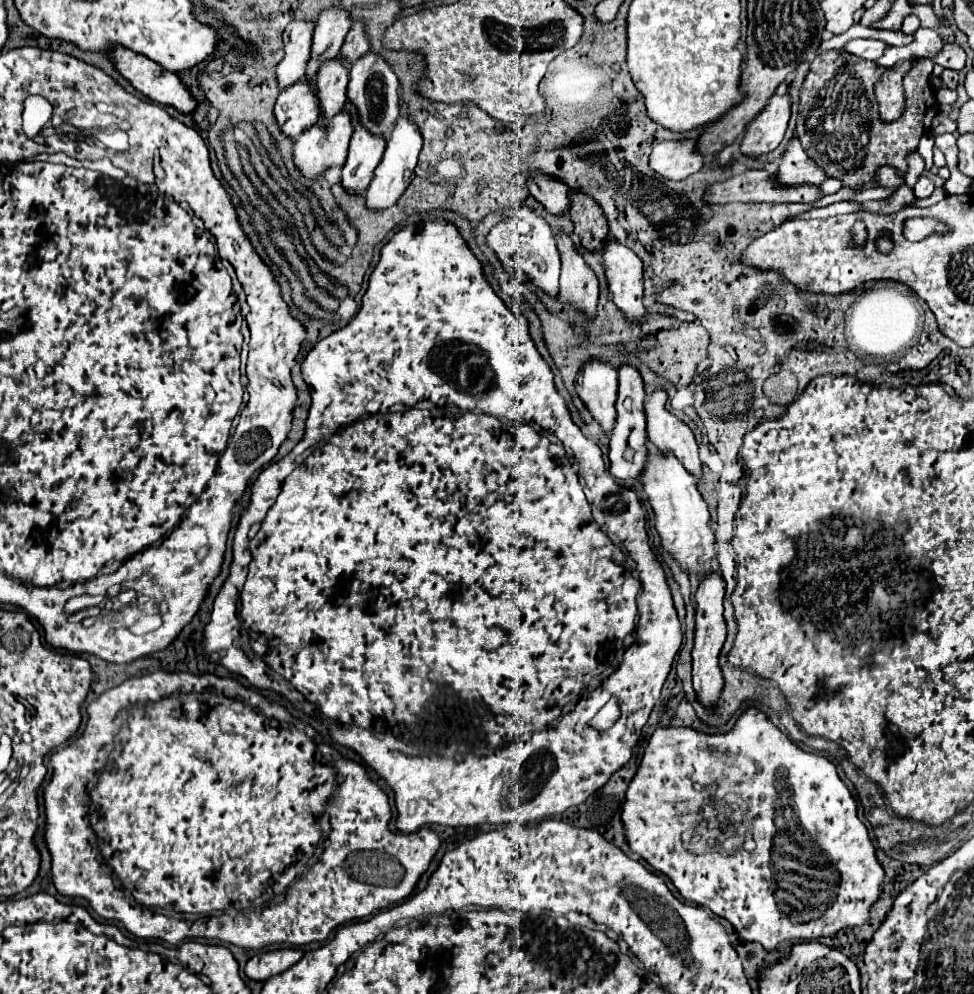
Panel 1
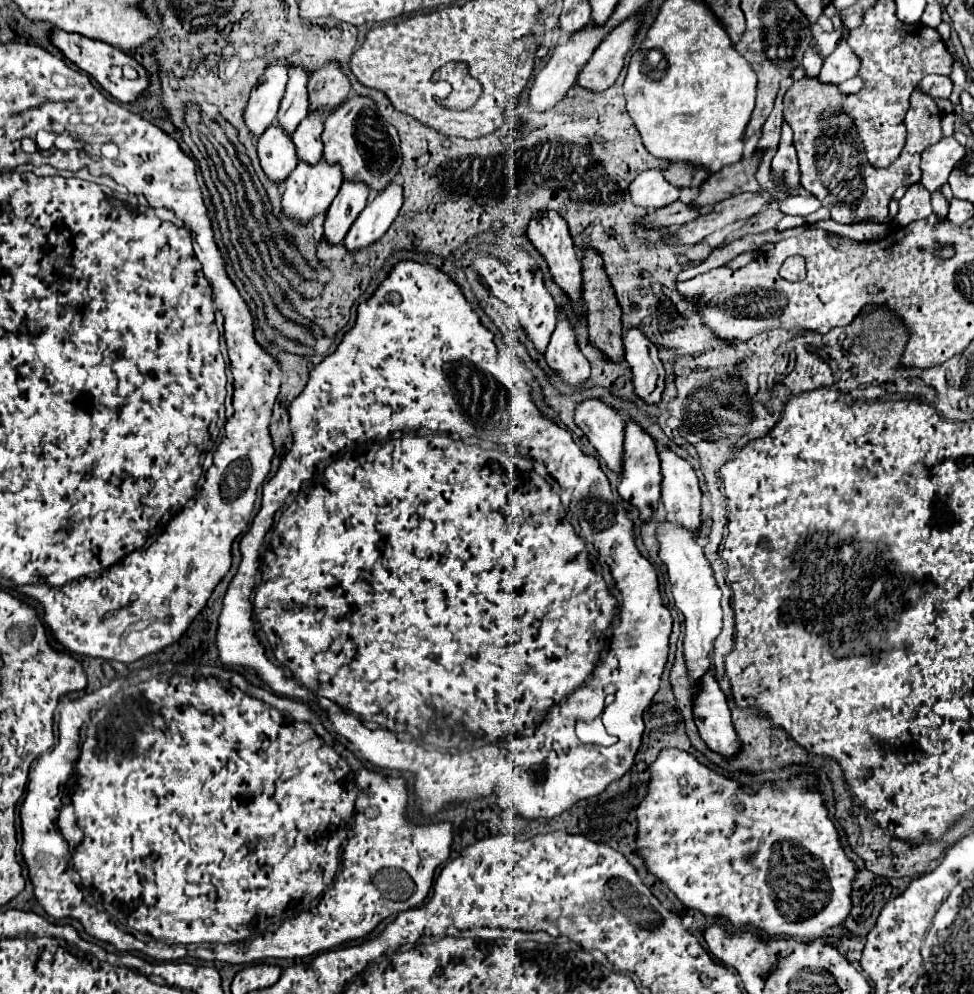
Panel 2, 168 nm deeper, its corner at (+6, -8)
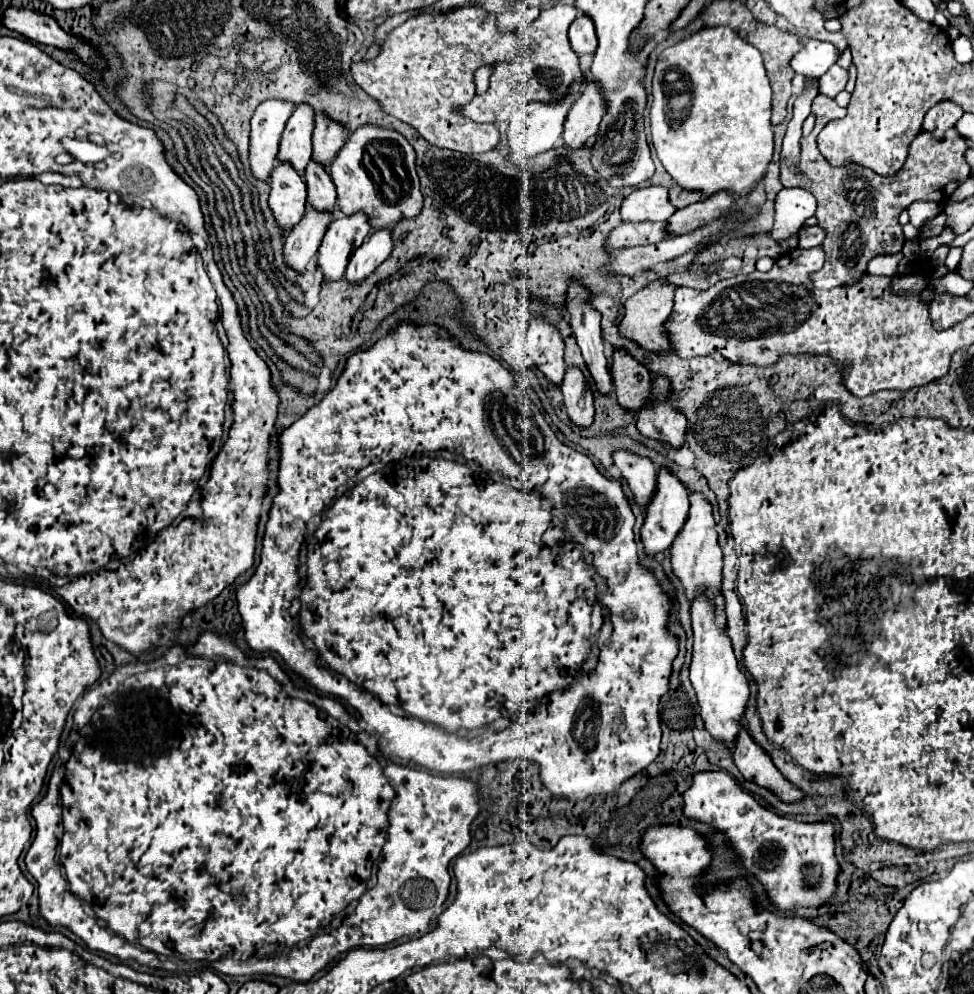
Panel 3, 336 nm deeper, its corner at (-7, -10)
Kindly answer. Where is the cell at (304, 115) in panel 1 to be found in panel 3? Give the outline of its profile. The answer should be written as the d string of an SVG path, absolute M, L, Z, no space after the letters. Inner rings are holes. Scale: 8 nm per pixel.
M278 164L270 176L270 198L268 198L268 206L274 214L276 226L282 230L282 234L288 234L304 216L306 210L306 184L304 180L300 180L300 176L294 172L294 168L290 164Z

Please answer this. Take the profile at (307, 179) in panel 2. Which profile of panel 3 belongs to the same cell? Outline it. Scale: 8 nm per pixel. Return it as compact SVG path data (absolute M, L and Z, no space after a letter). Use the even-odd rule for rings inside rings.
M306 208L306 214L300 220L300 224L296 224L284 240L282 254L286 266L296 272L304 272L306 264L316 256L316 250L320 246L320 240L324 238L328 224L336 218L338 214L316 212L312 208Z

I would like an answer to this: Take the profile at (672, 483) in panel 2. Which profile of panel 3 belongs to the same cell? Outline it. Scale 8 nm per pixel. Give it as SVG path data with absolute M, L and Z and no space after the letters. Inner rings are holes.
M690 492L690 516L670 550L672 570L682 582L688 602L704 594L714 604L714 598L722 590L722 550L718 546L718 534L714 526L716 522L712 518L712 506L704 500L702 494Z

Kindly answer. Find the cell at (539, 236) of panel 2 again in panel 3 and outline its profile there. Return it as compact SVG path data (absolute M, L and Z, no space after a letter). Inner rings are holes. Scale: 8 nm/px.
M570 284L566 306L572 316L570 318L572 334L582 350L590 376L594 378L594 386L600 394L608 396L612 392L612 376L608 370L604 344L600 338L600 314L592 310L590 294L586 292L586 288L578 284Z

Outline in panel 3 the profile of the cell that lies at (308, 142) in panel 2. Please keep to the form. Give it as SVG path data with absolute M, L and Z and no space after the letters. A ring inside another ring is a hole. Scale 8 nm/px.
M314 160L308 164L306 168L306 206L316 208L318 212L336 212L336 188L332 184L332 178L328 176L328 172L316 164Z

